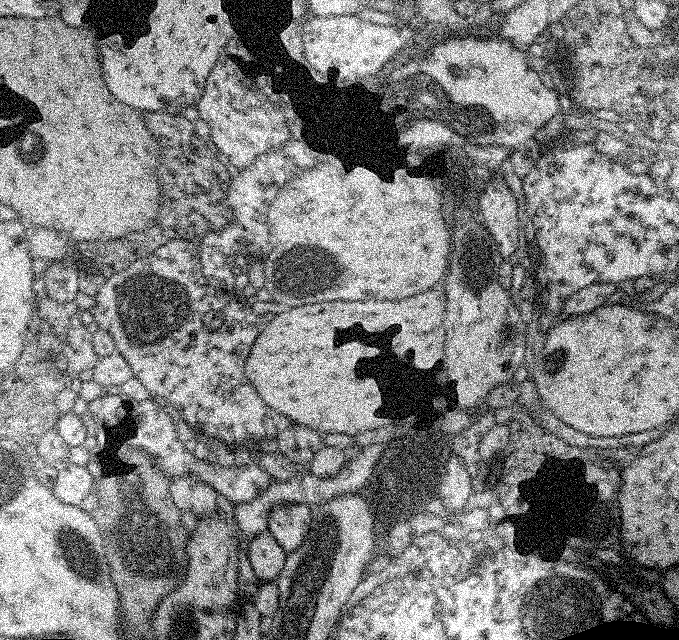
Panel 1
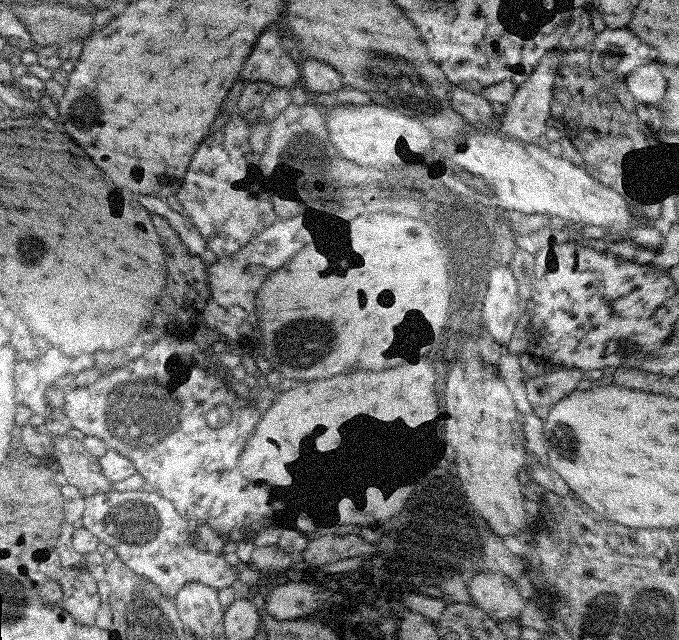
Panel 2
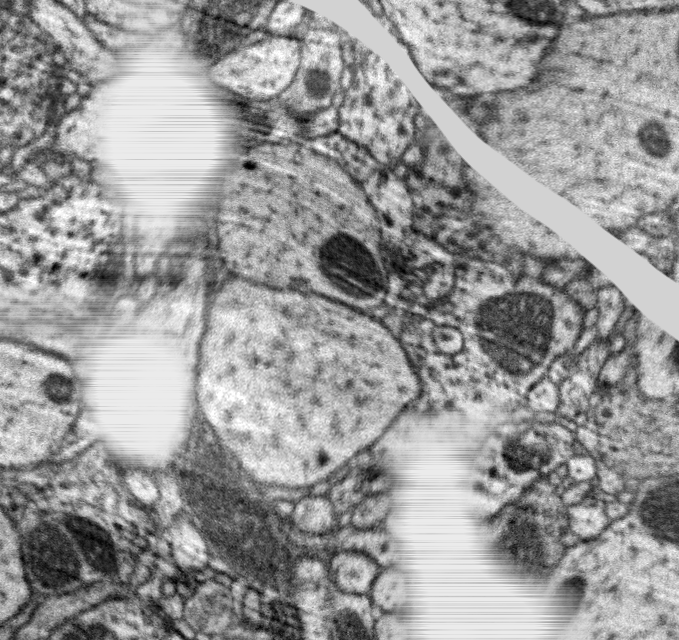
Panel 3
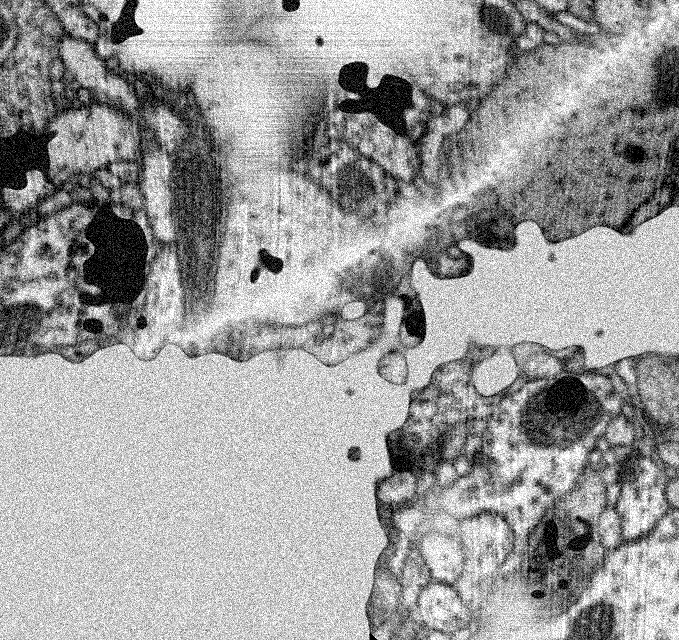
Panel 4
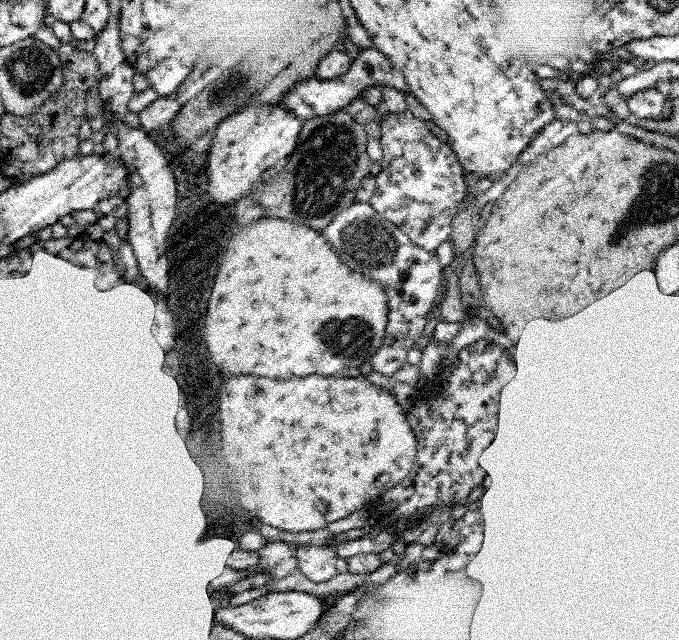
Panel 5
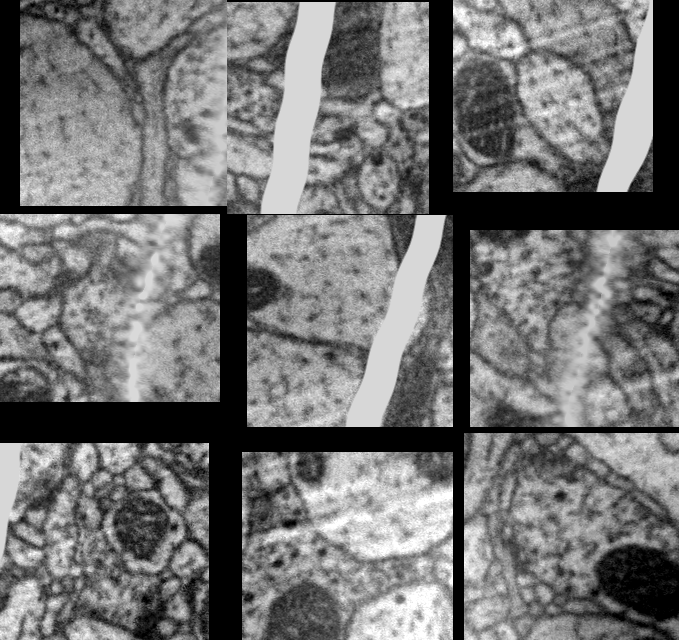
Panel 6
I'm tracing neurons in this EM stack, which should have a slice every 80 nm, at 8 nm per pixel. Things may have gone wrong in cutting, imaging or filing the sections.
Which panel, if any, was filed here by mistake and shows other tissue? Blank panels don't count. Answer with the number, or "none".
none

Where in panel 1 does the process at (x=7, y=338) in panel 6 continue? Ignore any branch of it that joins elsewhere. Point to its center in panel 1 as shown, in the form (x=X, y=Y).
(x=76, y=343)

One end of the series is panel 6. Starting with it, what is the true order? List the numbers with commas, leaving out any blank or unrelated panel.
6, 5, 4, 2, 3, 1

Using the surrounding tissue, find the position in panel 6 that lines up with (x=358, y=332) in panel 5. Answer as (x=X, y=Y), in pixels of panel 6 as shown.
(x=213, y=256)

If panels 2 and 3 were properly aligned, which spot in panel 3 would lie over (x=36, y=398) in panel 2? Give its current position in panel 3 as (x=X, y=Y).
(x=624, y=307)

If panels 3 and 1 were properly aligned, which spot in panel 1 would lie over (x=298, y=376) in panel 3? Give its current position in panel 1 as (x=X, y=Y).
(x=347, y=359)

